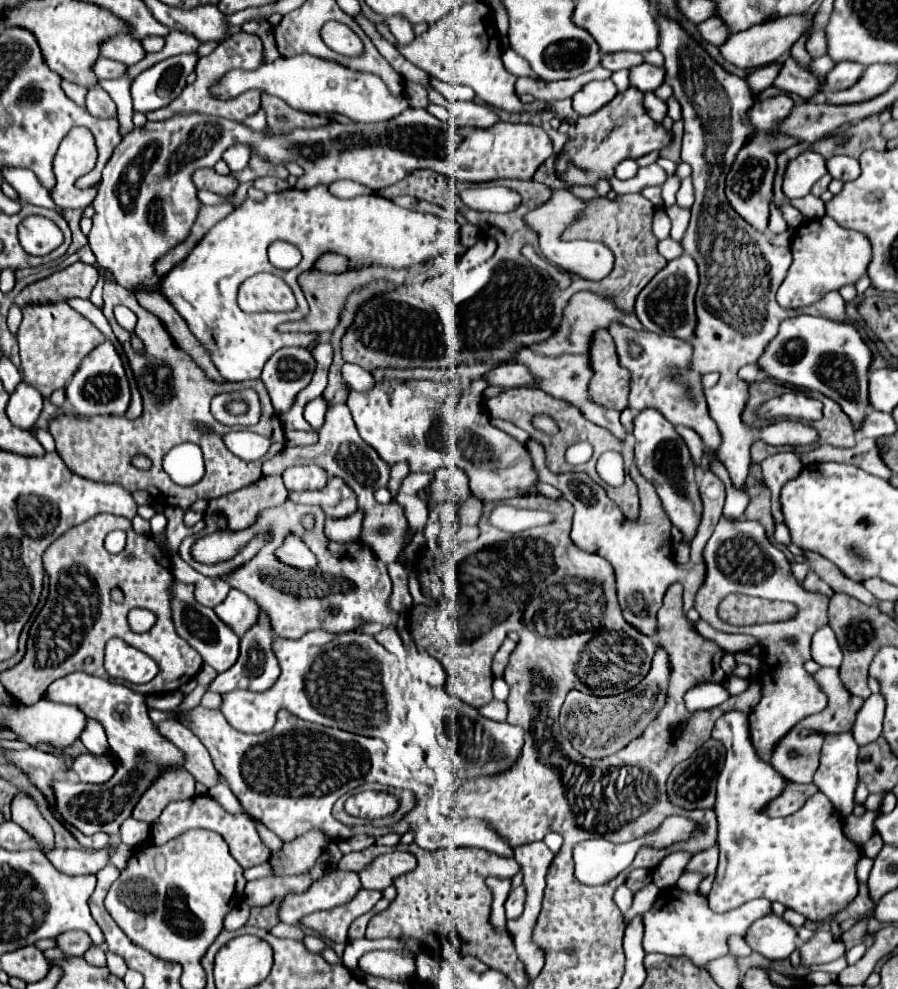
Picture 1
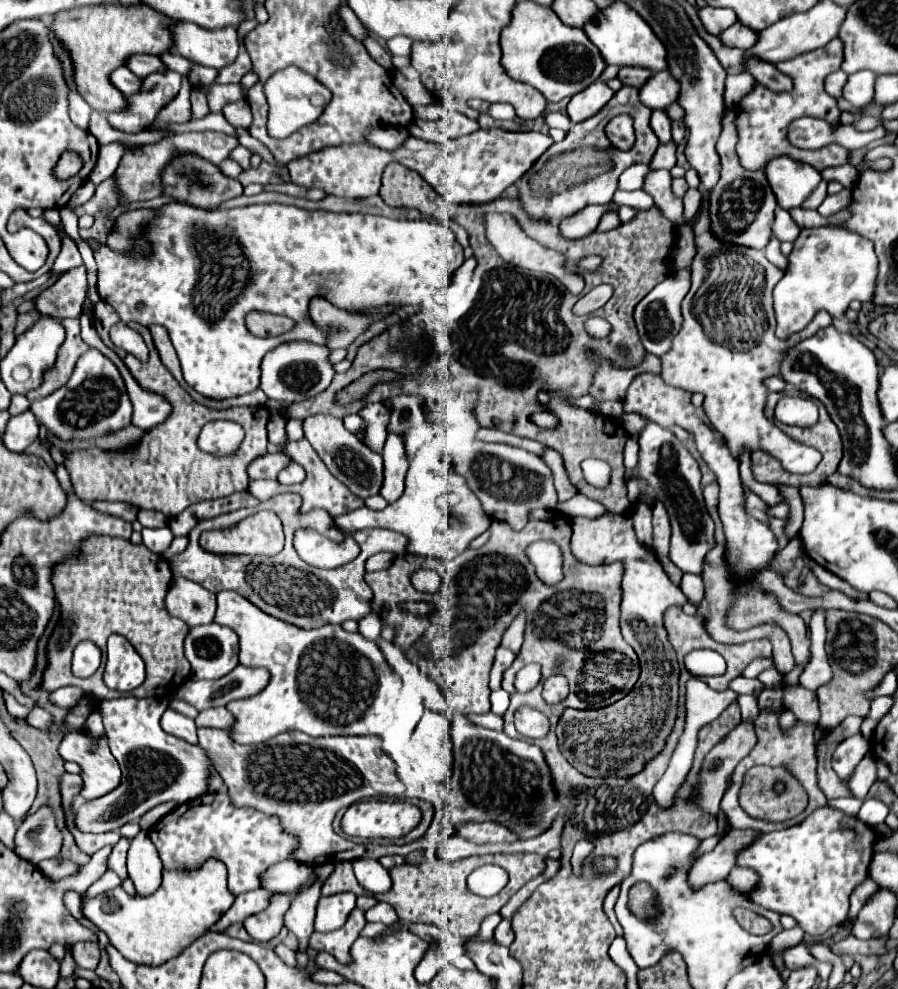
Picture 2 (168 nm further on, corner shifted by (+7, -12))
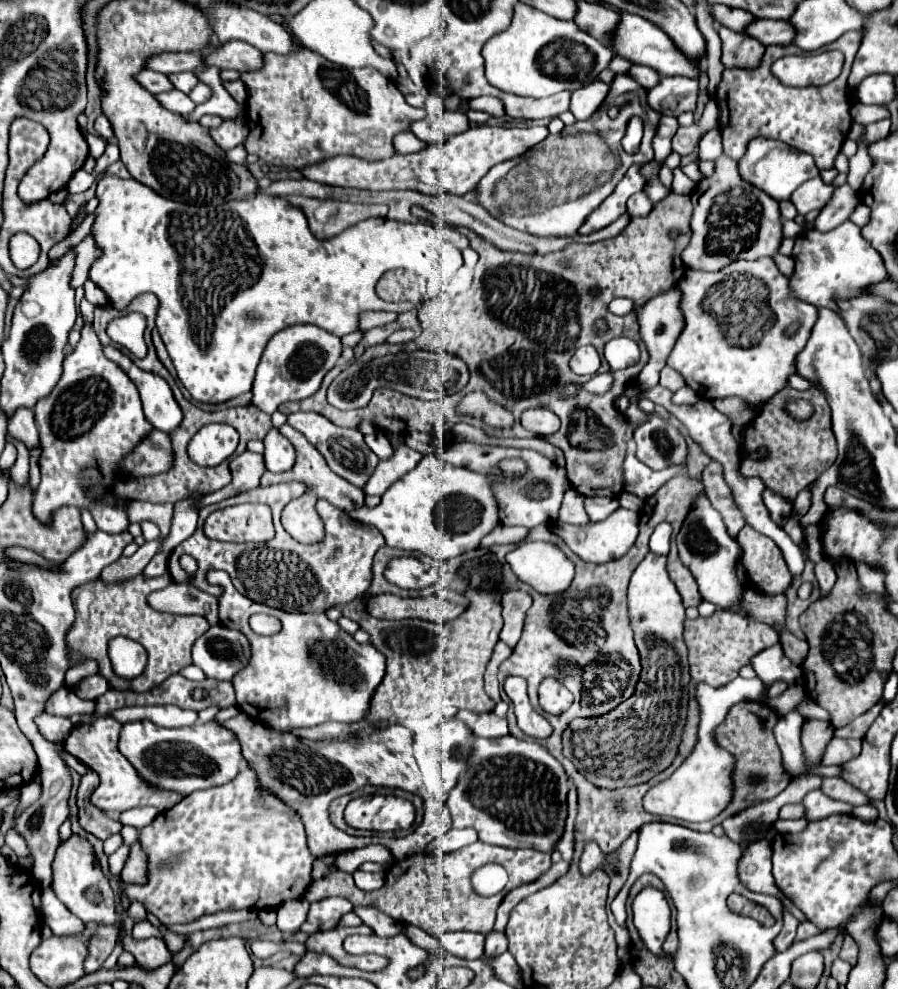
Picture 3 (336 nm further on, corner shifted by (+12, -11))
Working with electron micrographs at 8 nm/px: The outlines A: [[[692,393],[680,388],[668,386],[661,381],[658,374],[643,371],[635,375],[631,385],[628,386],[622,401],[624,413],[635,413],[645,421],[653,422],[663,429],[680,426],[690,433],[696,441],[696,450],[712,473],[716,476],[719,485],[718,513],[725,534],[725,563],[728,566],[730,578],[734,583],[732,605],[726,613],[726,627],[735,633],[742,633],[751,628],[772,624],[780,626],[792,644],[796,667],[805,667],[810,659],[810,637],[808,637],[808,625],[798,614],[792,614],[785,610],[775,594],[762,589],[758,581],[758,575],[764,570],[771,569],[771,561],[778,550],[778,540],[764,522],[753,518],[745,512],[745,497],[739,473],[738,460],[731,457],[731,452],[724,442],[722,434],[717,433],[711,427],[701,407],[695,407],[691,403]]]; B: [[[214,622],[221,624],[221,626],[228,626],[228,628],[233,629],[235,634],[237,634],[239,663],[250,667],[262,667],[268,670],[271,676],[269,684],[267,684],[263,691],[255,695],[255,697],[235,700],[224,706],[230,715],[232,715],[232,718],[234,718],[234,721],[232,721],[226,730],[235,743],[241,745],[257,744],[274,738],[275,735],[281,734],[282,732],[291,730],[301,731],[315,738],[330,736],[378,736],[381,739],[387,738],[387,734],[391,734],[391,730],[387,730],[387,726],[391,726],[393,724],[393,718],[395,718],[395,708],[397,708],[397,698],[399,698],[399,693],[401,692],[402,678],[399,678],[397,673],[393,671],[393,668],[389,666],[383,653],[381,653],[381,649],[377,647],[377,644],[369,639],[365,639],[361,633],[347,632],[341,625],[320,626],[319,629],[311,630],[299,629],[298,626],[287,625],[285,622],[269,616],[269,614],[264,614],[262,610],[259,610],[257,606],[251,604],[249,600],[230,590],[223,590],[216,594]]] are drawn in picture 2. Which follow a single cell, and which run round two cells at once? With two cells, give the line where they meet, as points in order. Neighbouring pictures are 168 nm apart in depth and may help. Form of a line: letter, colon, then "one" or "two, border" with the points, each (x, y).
A: one
B: one

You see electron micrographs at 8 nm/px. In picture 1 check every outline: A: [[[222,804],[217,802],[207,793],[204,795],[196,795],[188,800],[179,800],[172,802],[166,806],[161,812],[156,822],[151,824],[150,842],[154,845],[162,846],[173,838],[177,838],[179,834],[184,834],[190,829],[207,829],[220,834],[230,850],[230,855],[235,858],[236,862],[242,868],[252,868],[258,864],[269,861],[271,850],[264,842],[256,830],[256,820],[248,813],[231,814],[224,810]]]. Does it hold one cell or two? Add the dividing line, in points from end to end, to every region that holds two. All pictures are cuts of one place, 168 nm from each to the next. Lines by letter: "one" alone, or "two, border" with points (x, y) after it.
A: one

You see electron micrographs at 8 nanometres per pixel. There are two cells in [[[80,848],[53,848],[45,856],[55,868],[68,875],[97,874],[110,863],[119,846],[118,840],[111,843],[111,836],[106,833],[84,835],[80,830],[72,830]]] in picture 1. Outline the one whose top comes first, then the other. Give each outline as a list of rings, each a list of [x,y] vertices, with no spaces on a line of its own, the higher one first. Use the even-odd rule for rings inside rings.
[[[72,830],[72,835],[78,840],[80,848],[90,849],[92,851],[106,847],[111,841],[111,836],[102,832],[84,835],[80,830]]]
[[[115,840],[114,843],[110,842],[106,847],[94,851],[85,848],[53,848],[45,856],[55,868],[68,875],[96,875],[110,863],[118,846],[119,842]]]

